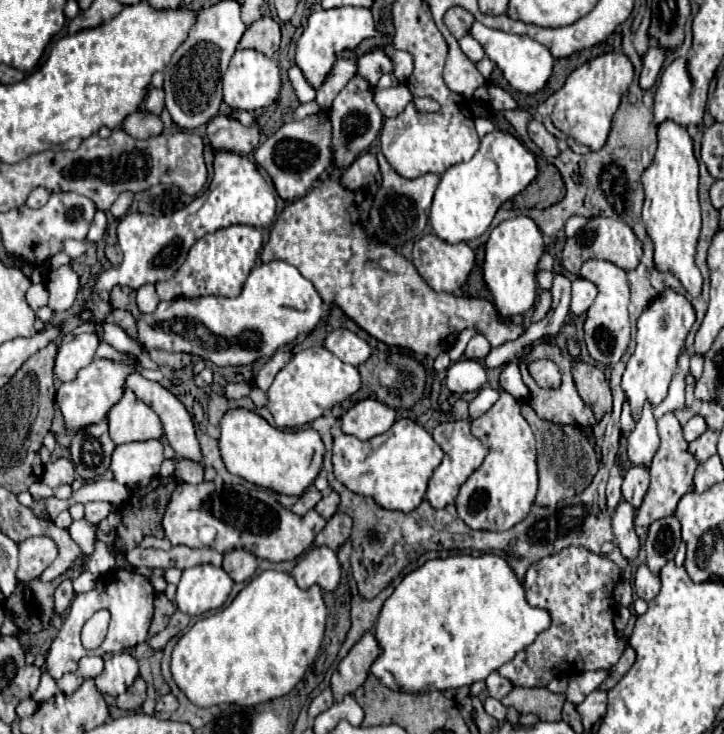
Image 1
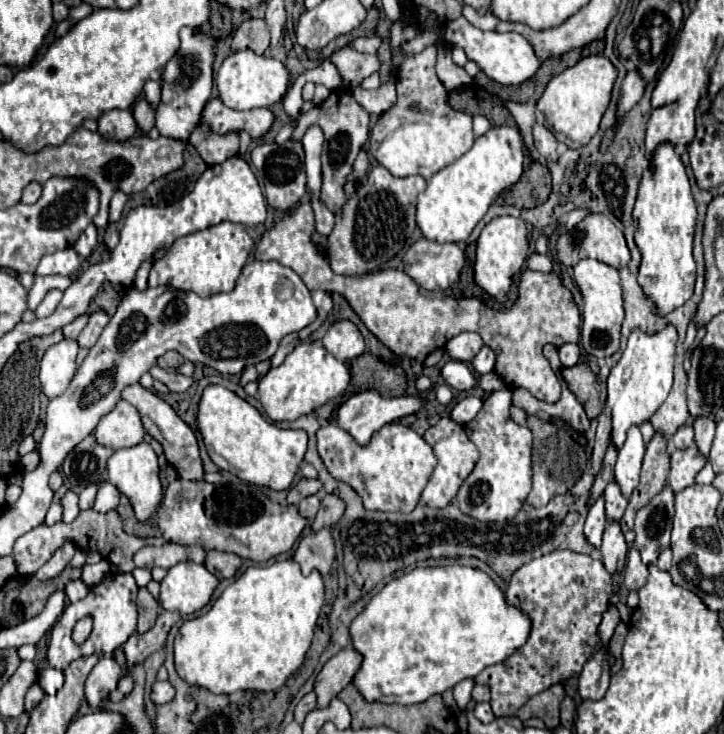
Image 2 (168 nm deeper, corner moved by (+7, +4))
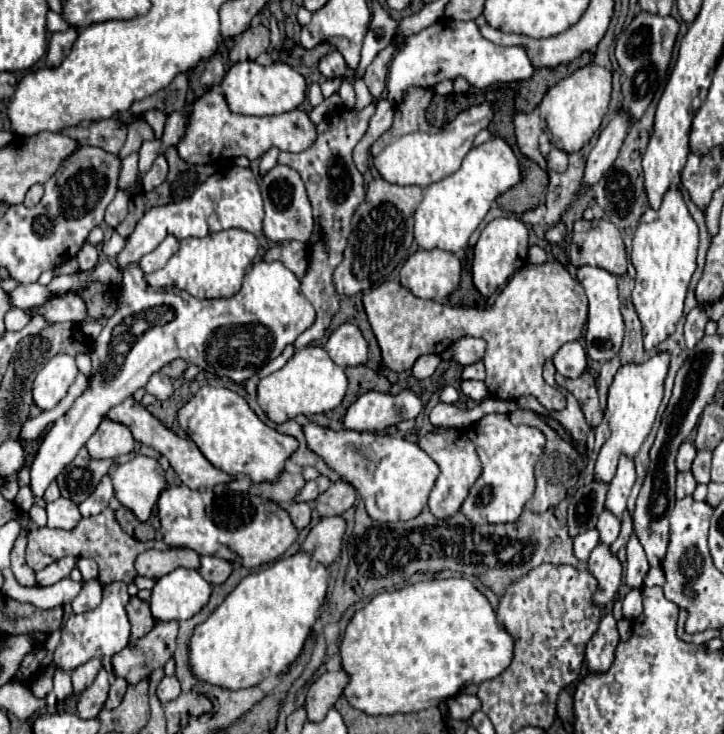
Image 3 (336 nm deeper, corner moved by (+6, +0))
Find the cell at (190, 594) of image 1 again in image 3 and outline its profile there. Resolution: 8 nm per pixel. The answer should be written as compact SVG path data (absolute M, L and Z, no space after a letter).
M174 569L156 581L150 609L160 621L184 621L208 603L210 593L212 585L196 569Z

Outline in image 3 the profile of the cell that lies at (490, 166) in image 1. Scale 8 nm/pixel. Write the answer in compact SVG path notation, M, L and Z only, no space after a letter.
M492 137L490 141L472 147L464 157L460 169L424 189L424 199L416 209L414 239L422 249L446 249L456 253L468 247L470 235L486 217L490 205L498 195L508 191L520 181L520 165L502 137Z

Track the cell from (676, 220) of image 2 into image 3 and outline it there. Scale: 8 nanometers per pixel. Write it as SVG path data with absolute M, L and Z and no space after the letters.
M672 187L666 191L660 209L648 207L638 221L632 241L630 261L636 267L636 285L632 291L632 303L638 311L644 331L644 347L654 349L660 341L674 333L690 279L696 271L698 249L698 225L688 213L682 191Z

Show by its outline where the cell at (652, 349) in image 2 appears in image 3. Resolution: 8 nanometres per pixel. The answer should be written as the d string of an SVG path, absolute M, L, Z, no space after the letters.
M660 351L644 363L626 363L618 369L618 373L610 385L610 391L608 391L608 425L610 425L612 433L598 453L596 479L608 483L616 473L618 457L622 453L634 457L638 453L638 449L642 447L646 435L650 433L650 429L656 421L658 407L664 397L664 379L668 373L668 365L670 365L670 353Z

